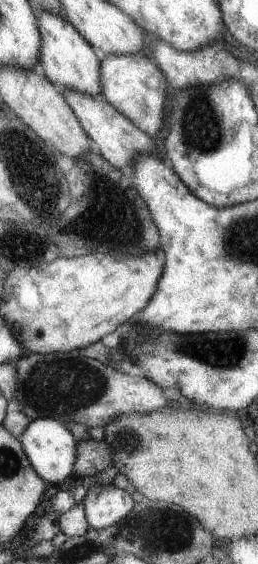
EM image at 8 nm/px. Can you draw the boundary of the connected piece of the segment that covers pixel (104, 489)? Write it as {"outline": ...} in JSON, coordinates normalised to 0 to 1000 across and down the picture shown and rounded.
{"outline":[[[376,856],[345,865],[326,908],[345,936],[388,940],[473,922],[508,908],[516,897],[512,883],[481,869],[430,856]]]}

